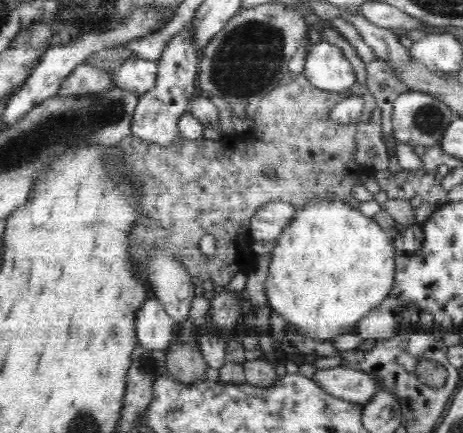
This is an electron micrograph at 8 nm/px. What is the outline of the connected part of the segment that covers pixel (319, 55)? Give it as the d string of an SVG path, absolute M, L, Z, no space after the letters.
M324 41L310 45L302 74L314 87L332 93L349 94L357 82L342 50Z

